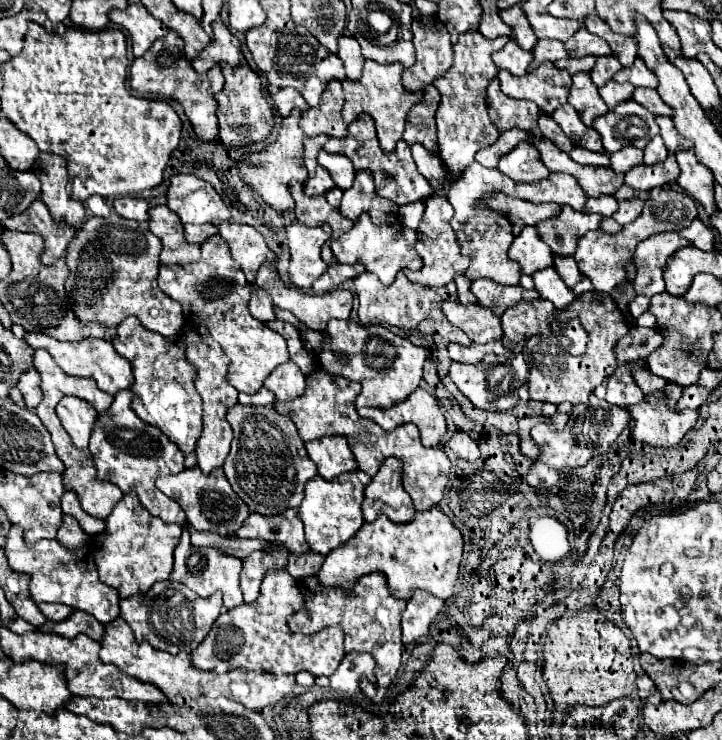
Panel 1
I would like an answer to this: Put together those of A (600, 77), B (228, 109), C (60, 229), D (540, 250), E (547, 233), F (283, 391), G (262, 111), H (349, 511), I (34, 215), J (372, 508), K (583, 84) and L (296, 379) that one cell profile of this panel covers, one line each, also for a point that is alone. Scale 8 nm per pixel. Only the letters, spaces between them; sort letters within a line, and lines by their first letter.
A
B G
C I
D
E
F L
H
J
K

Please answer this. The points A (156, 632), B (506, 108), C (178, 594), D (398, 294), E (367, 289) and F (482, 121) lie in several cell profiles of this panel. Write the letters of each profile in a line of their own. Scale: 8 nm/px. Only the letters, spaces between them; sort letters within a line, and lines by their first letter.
A C
B
D E
F

